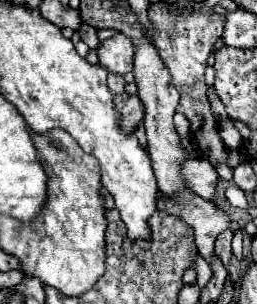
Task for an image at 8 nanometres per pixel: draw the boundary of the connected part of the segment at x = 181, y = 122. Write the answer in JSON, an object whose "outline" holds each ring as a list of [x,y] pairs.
{"outline":[[[176,113],[173,118],[174,126],[181,137],[187,137],[190,134],[190,123],[181,113]]]}

